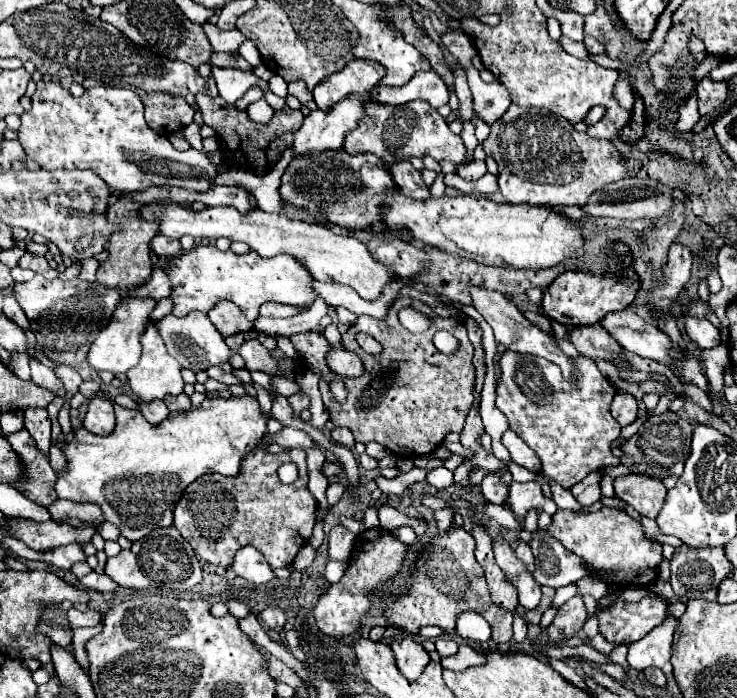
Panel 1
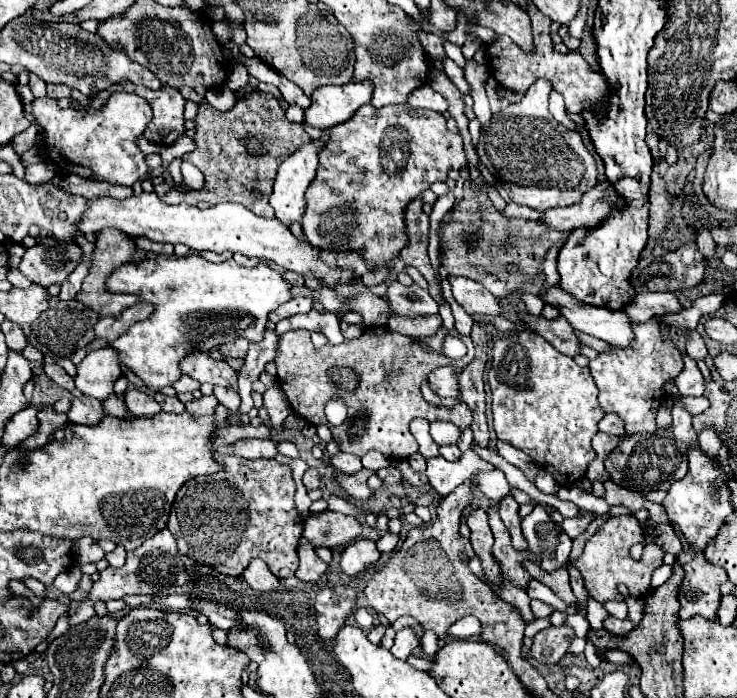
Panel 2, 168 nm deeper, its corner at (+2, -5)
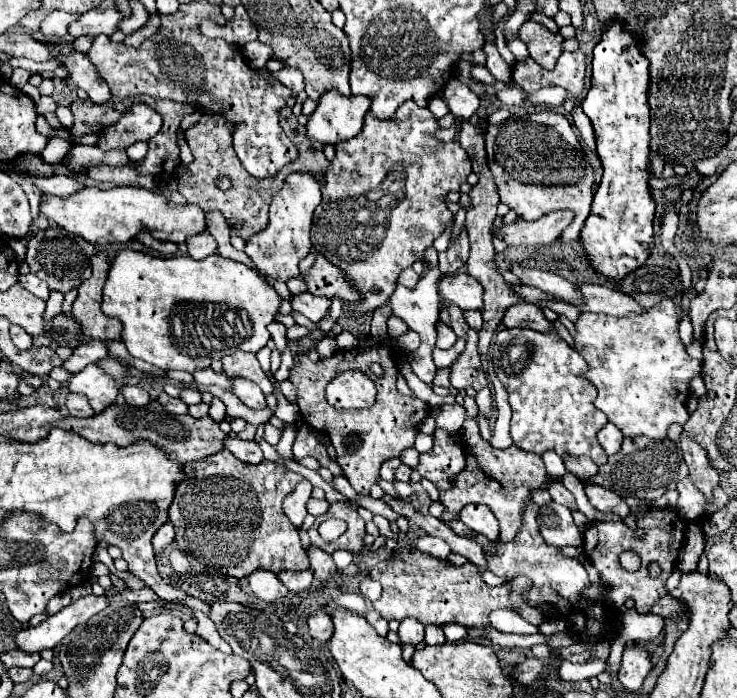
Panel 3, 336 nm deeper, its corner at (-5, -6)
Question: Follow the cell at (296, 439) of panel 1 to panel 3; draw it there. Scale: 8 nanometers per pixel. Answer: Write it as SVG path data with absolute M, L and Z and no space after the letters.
M227 436L225 448L241 462L247 462L247 464L257 464L263 460L263 452L255 440L241 440L241 438Z

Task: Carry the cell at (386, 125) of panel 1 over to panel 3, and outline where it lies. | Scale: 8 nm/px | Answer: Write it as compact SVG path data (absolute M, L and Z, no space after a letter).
M405 102L389 120L373 118L373 114L367 112L361 134L335 146L335 158L331 160L329 170L325 170L321 182L323 202L315 210L311 242L319 254L339 266L365 294L363 304L353 308L355 312L365 314L385 304L385 298L389 298L397 286L401 270L411 266L415 260L421 260L425 248L429 248L443 232L443 226L453 220L453 214L443 204L443 196L457 192L467 180L471 174L471 158L459 142L437 140L435 132L439 130L439 122L433 118L429 108Z

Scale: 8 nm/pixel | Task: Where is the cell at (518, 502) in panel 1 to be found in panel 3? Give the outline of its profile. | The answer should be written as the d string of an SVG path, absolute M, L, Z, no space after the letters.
M545 452L541 458L543 458L543 462L545 462L545 470L547 470L549 478L553 478L553 480L561 480L563 474L567 472L563 460L561 460L555 452Z

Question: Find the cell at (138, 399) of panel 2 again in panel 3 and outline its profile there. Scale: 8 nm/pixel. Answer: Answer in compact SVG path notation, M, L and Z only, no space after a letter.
M127 386L127 388L121 388L119 392L125 396L127 404L131 404L131 406L141 408L141 406L147 406L151 402L151 396L143 386Z

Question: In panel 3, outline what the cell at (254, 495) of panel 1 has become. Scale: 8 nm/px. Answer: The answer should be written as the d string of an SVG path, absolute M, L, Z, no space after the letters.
M229 450L185 464L185 474L187 480L177 486L169 508L179 550L201 564L223 570L223 574L235 578L245 578L259 568L271 572L297 572L309 568L309 558L301 546L299 530L281 508L283 498L303 480L301 474L269 460L263 460L257 466L245 464Z

